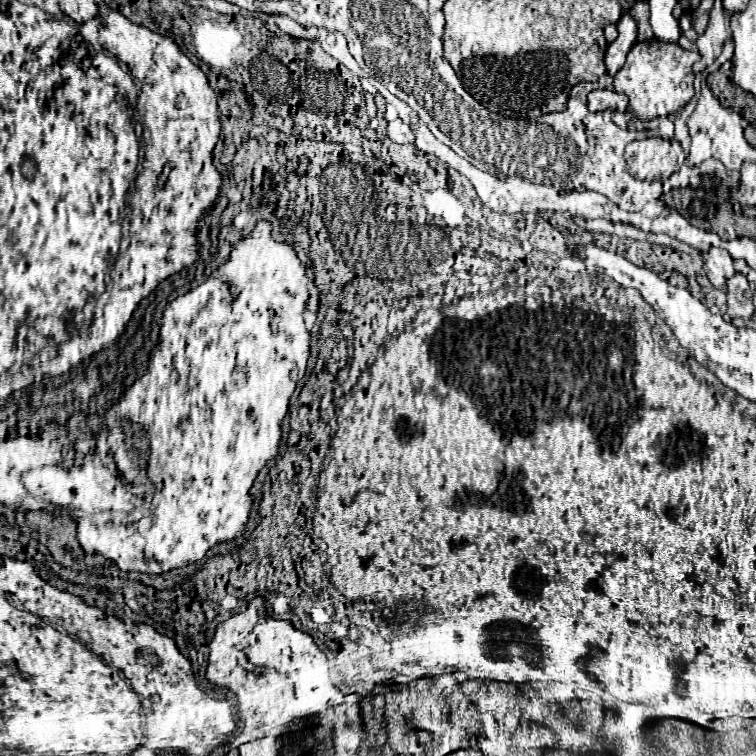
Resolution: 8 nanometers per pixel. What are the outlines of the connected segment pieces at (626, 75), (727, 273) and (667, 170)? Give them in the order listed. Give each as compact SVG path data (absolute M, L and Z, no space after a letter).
M658 38L636 42L628 52L626 64L614 76L614 90L628 96L630 108L640 120L654 120L674 114L682 110L694 96L692 64L696 60L700 60L700 54L680 48L680 44L662 42Z
M710 248L704 254L704 270L706 270L710 282L720 290L726 290L728 278L732 278L732 274L736 274L732 256L720 248Z
M660 136L630 142L624 152L624 162L634 178L646 182L662 182L678 170L678 156L672 142Z

